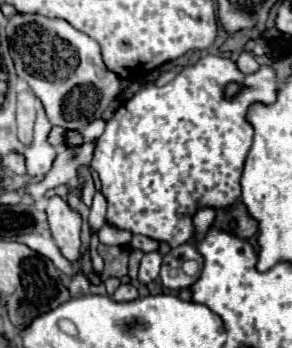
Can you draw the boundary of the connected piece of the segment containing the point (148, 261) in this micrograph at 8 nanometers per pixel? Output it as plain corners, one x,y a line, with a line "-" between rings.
150,251
142,257
140,261
140,273
138,273
138,279
142,283
150,283
158,277
158,271
160,271
160,265
162,265
162,255
158,251

